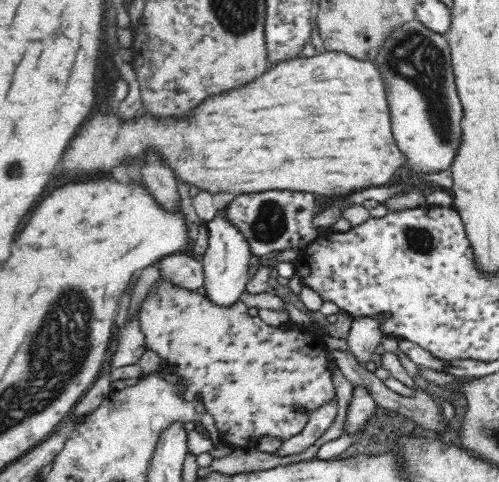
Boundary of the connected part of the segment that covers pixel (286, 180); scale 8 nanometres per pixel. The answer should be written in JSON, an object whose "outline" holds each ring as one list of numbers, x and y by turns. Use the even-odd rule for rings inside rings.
{"outline":[[322,50,319,51,318,55,315,56,303,56,299,55,293,59,287,59,285,61,277,61,277,63,270,63,268,69,265,71,259,78,253,79,253,81,247,81,243,83,243,85,237,85,237,87,233,87,233,89,229,89,229,91,225,91,223,93,215,93,215,95,209,95,209,97,205,97,205,101,201,101,201,105,197,105,197,109,193,107,191,111,189,111,189,115,191,117,173,117,173,119,153,119,153,115,149,115,149,112,146,110,141,110,138,113,147,113,147,115,139,115,139,117,133,117,133,119,129,119,129,121,121,121,117,115,113,115,113,113,108,112,97,112,91,117,87,117,87,119,83,120,81,123,81,129,77,129,77,133,75,133,75,137,73,137,73,141,69,143,69,147,65,149,65,153,63,153,63,157,61,157,61,163,59,163,59,171,61,171,61,175,63,177,75,177,75,175,87,175,87,173,111,173,111,169,113,167,117,167,117,165,121,165,121,163,125,163,125,161,139,161,139,163,143,163,145,161,145,157,147,157,147,151,155,151,155,153,159,153,161,155,161,159,165,159,165,163,175,171,175,177,179,179,179,181,185,181,185,183,189,183,189,187,197,187,199,190,207,191,209,193,257,193,263,192,265,190,289,190,289,191,303,191,307,193,321,193,321,195,332,197,344,197,352,192,357,192,358,190,367,189,375,186,387,186,391,185,394,181,398,179,397,171,399,169,403,169,405,167,405,159,401,157,401,151,397,149,397,143,395,143,395,139,393,139,393,133,391,133,391,120,389,120,389,104,387,98,385,98,385,85,379,70,377,70,377,66,373,62,361,61,357,58,351,57,348,53,341,51,327,51]]}

